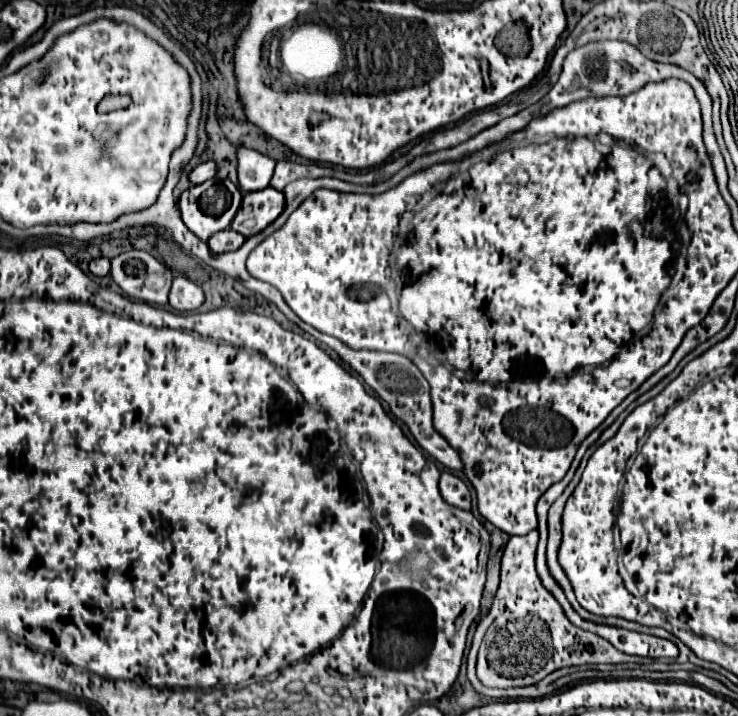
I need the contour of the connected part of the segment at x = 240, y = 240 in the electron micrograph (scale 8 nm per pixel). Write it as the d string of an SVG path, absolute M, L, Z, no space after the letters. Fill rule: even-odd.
M228 228L228 230L222 230L222 232L216 232L210 240L208 240L208 246L212 252L216 254L224 254L224 252L232 252L236 248L240 248L244 244L244 236L238 234L236 230Z

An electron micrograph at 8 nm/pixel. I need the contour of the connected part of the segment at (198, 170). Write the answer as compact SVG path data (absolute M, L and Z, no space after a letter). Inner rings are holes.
M210 160L210 162L202 162L202 164L198 164L198 166L192 170L192 174L190 174L190 182L192 182L192 184L206 182L206 180L214 178L216 172L218 172L216 162L212 162L212 160Z

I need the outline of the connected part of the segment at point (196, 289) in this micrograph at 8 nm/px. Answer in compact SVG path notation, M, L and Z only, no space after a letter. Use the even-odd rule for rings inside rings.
M184 276L174 278L170 290L170 306L177 312L190 312L196 310L204 302L204 292L198 284L190 282Z

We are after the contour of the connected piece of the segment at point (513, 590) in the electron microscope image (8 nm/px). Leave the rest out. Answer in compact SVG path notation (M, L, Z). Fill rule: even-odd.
M538 530L526 534L524 538L512 536L508 540L502 554L500 586L494 596L492 610L478 622L467 655L467 678L472 682L476 692L488 698L506 700L506 698L548 696L556 688L552 686L552 682L542 678L558 668L628 662L628 656L618 652L610 642L572 626L568 618L564 618L564 612L560 610L558 602L554 602L554 598L544 590L536 574L534 568L536 544L538 544ZM477 655L478 662L492 662L492 666L476 666ZM514 686L526 686L526 688L514 688ZM496 688L508 688L508 690L496 690Z

